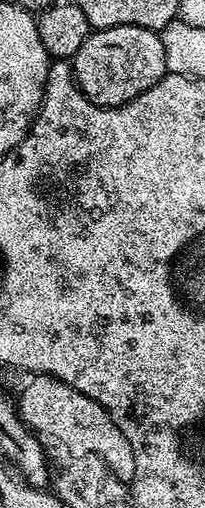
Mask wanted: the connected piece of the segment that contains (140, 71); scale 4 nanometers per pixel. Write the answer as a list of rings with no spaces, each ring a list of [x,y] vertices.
[[[116,26],[106,30],[93,30],[89,38],[83,40],[83,48],[75,52],[71,65],[73,78],[80,86],[81,93],[87,95],[97,106],[125,106],[135,101],[143,92],[150,90],[167,73],[160,33],[138,26]]]

